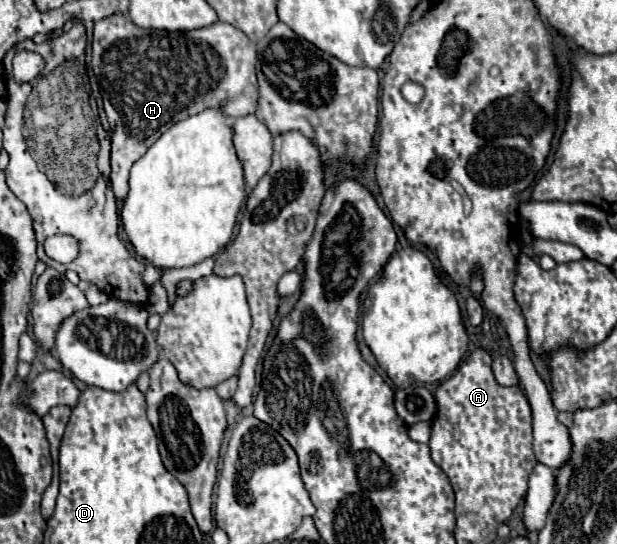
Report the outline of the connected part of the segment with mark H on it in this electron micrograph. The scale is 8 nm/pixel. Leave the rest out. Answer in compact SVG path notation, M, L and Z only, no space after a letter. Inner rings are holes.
M112 17L94 25L92 47L94 73L112 127L110 185L118 203L128 193L130 167L164 129L208 107L222 107L230 119L256 111L256 43L228 23L216 21L210 27L168 33L140 29L124 17Z

